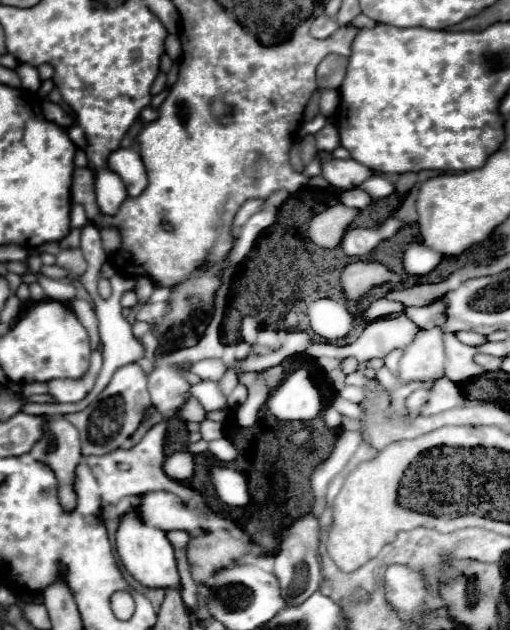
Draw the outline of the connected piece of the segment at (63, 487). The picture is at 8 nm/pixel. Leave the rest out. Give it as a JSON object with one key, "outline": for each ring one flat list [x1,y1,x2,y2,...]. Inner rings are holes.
{"outline":[[51,416,45,426,43,438,31,450,33,460,49,466,59,482,59,502,65,510,75,508,73,470,81,462,79,432,65,418]]}

